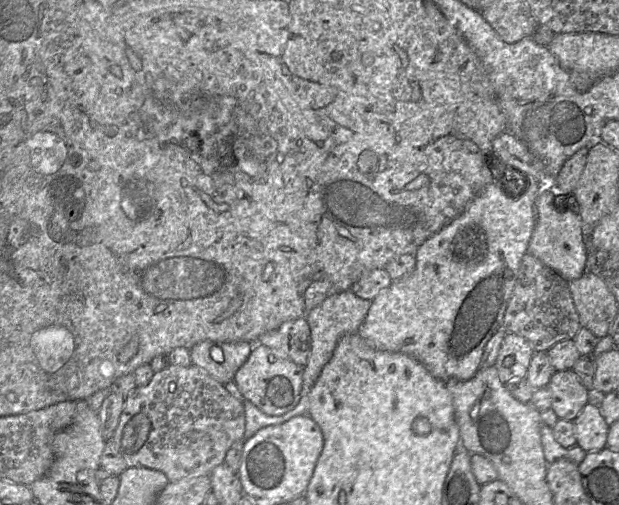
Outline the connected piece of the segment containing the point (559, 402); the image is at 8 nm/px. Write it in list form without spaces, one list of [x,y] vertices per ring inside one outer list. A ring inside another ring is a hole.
[[[572,369],[556,371],[548,383],[551,408],[559,419],[573,421],[588,403],[588,390]]]

